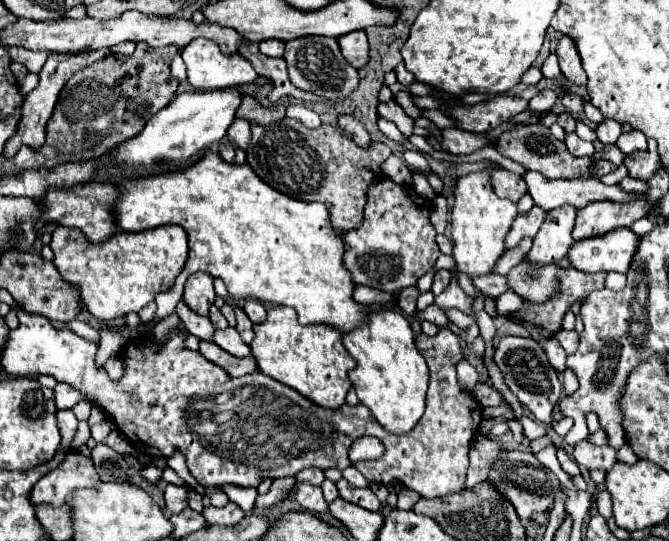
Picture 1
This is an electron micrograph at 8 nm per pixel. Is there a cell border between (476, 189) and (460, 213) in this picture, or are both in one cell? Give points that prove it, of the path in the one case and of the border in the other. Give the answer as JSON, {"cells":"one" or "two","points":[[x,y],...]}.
{"cells":"one","points":[[483,200],[465,217]]}

